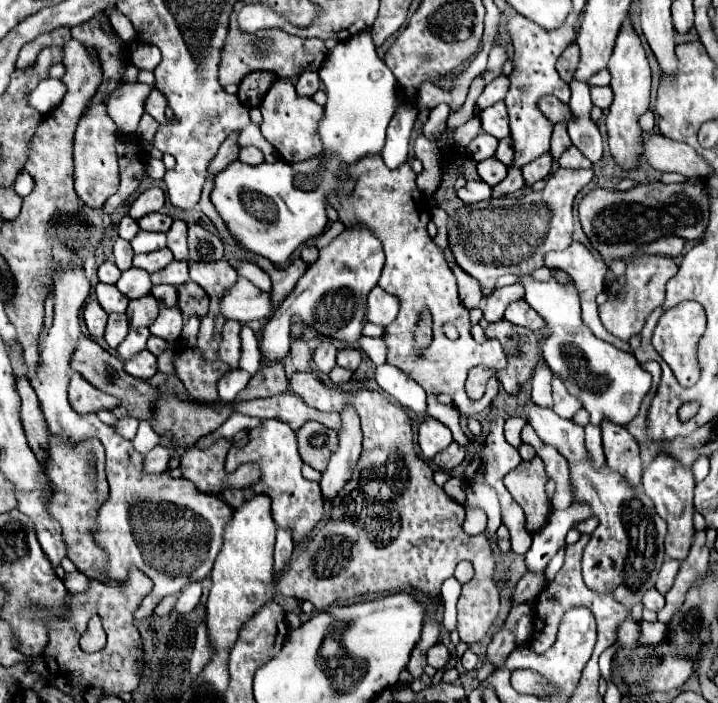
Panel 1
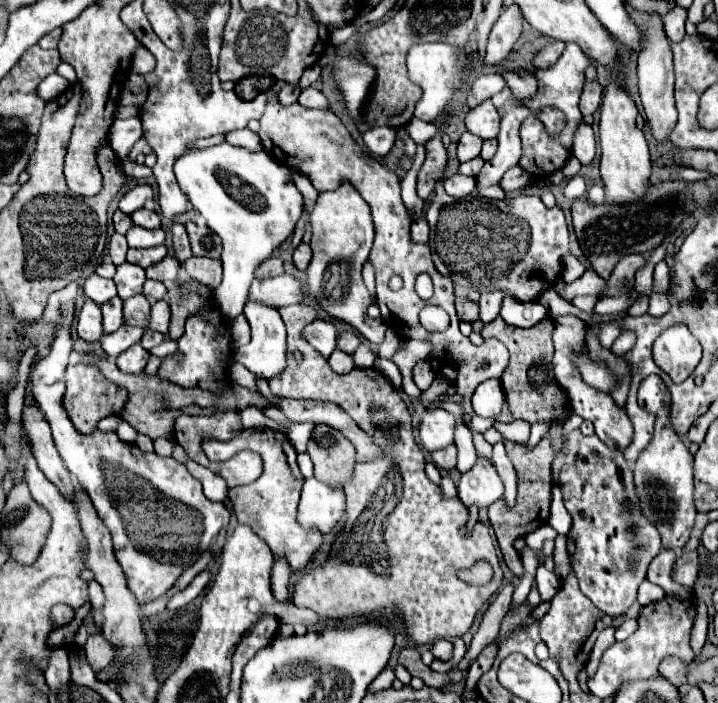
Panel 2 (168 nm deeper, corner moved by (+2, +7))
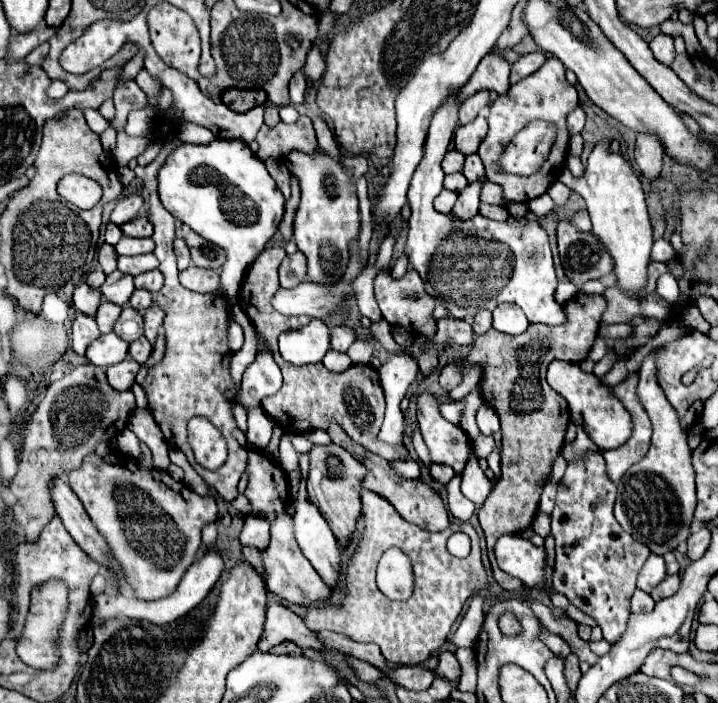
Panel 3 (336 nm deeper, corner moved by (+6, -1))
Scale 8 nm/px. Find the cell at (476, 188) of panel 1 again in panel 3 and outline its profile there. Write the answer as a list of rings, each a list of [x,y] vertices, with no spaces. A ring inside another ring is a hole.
[[[441,190],[441,194],[435,198],[435,210],[441,212],[441,214],[449,214],[453,204],[457,200],[457,194],[455,192],[449,192],[449,190]]]

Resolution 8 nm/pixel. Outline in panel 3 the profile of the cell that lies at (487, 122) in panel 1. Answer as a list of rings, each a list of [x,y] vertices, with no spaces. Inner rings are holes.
[[[477,116],[473,122],[465,126],[459,126],[455,130],[455,150],[459,150],[465,156],[475,154],[481,140],[485,138],[485,132],[487,132],[487,120],[483,116]]]

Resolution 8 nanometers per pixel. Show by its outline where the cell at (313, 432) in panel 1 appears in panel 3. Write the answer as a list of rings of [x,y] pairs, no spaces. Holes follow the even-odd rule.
[[[337,444],[315,446],[309,456],[311,468],[307,476],[307,498],[319,508],[321,516],[329,522],[329,528],[335,534],[339,548],[347,548],[355,532],[355,524],[361,516],[361,480],[365,478],[367,470],[361,462],[353,460],[353,456],[345,452],[345,448]]]

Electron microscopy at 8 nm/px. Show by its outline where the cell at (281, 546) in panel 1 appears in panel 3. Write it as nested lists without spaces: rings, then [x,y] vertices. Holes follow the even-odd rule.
[[[273,602],[267,608],[267,622],[265,622],[263,638],[259,640],[259,652],[269,652],[273,646],[277,646],[285,640],[295,642],[303,650],[313,648],[319,652],[325,648],[323,642],[319,640],[319,634],[309,630],[297,614],[293,614],[285,606]]]

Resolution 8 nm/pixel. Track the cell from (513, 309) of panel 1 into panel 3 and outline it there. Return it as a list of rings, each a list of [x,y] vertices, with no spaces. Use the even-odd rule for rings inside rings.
[[[497,304],[497,308],[493,310],[493,328],[503,334],[517,336],[525,332],[527,326],[529,320],[523,316],[523,310],[515,304]]]

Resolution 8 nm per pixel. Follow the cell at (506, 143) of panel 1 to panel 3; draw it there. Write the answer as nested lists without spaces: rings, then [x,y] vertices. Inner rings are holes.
[[[477,154],[467,156],[467,158],[465,158],[465,166],[463,166],[461,174],[467,178],[467,182],[469,182],[469,184],[471,184],[471,182],[481,180],[481,178],[485,176],[485,170],[483,170],[483,164],[481,164],[481,158],[479,158]]]

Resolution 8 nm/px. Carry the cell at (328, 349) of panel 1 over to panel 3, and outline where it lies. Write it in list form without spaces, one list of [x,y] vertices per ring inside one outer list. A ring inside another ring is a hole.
[[[311,318],[311,322],[299,330],[289,330],[279,336],[279,354],[291,364],[321,362],[329,350],[331,330],[323,320]]]

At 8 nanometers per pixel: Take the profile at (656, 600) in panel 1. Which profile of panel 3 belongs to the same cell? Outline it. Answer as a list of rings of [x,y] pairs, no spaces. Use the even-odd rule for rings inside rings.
[[[635,590],[633,598],[631,598],[631,612],[651,612],[653,606],[655,606],[655,602],[647,592]]]

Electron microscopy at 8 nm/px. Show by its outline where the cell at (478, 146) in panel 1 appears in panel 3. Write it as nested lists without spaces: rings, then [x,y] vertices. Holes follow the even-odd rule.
[[[449,150],[441,162],[441,168],[445,174],[453,174],[453,172],[461,172],[461,164],[465,162],[465,156],[461,156],[461,152],[457,150]]]

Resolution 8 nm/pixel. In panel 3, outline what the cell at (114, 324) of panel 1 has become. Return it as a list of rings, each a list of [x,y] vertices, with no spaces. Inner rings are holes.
[[[103,300],[103,302],[99,304],[99,310],[97,310],[97,314],[95,314],[95,320],[97,320],[97,324],[99,324],[101,334],[107,334],[107,332],[113,330],[113,324],[117,322],[121,310],[123,310],[121,306],[111,304],[111,302],[107,302],[107,300]]]

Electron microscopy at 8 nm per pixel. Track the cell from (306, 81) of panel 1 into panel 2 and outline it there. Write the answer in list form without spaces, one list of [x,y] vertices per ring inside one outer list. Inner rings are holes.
[[[285,84],[279,90],[279,100],[281,100],[281,104],[293,104],[293,102],[297,102],[299,94],[301,94],[299,84]]]

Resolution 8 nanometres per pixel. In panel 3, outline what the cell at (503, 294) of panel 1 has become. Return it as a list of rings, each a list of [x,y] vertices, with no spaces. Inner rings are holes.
[[[479,310],[473,316],[473,332],[475,334],[485,334],[491,328],[491,312],[489,310]]]

